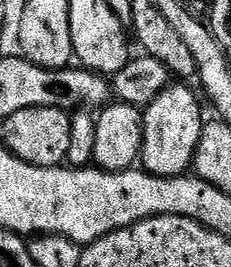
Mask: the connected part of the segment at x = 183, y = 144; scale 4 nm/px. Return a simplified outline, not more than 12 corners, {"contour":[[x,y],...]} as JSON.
{"contour":[[175,82],[143,112],[141,164],[154,176],[194,165],[205,117]]}

